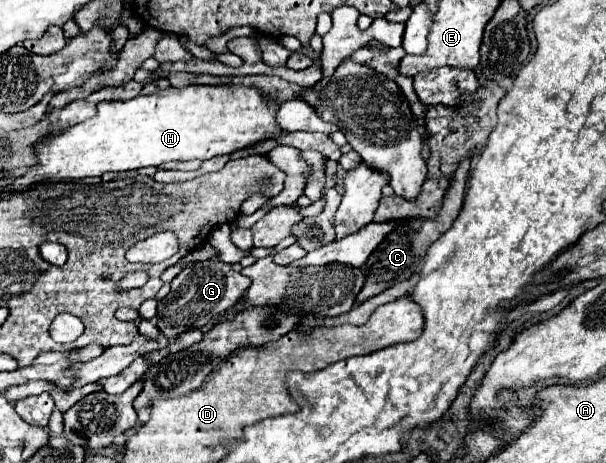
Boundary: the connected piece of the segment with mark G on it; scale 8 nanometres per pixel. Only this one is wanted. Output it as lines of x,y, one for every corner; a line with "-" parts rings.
217,258
195,262
175,276
175,280
171,282
169,294
159,302
157,312
161,318
157,318
157,328
169,340
187,330
201,328
209,324
213,318
217,318
219,314
223,314
225,310
229,310
231,306
235,306
237,300
247,292
249,284
251,284
251,278
243,276
241,272
235,272
229,264

